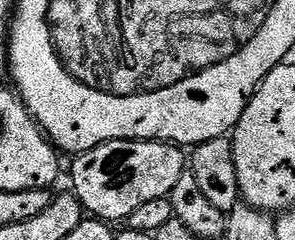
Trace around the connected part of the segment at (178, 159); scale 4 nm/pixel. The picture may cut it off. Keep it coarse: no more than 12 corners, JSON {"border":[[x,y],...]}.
{"border":[[109,141],[73,158],[91,218],[125,222],[169,197],[188,157],[165,141]]}

